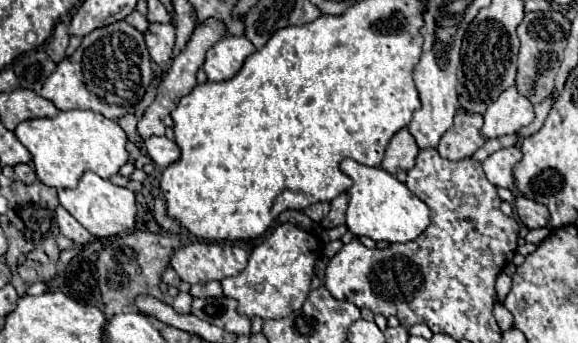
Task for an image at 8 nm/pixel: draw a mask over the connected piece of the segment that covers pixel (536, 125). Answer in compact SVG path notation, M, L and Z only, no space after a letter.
M551 98L545 99L545 101L542 101L538 105L534 106L534 111L535 111L535 118L532 123L530 123L528 126L523 127L517 135L520 138L520 146L522 144L522 141L529 137L530 135L536 133L541 129L543 126L549 111L551 110L551 105L553 102L551 101Z

